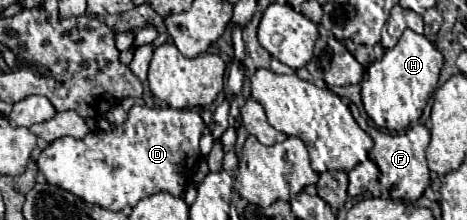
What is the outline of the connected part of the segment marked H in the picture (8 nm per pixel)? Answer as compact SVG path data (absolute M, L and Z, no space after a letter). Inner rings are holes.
M406 29L394 49L388 49L380 61L366 67L362 81L362 103L368 117L388 131L404 131L418 123L430 95L438 87L438 75L442 69L440 51L420 33Z

